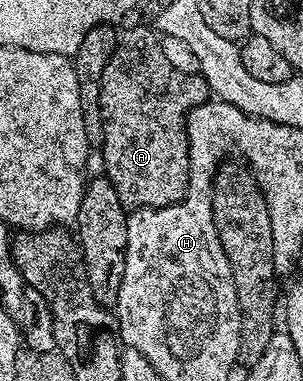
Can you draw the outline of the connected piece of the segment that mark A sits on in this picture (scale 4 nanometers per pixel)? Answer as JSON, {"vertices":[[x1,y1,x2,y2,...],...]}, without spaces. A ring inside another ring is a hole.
{"vertices":[[135,25,119,33,117,47,99,80,99,106,103,120,102,172,113,183,113,191,117,191,124,209,160,209,182,201,189,187,187,113,208,99,207,80,199,73,182,73,171,66,161,52,154,28]]}

